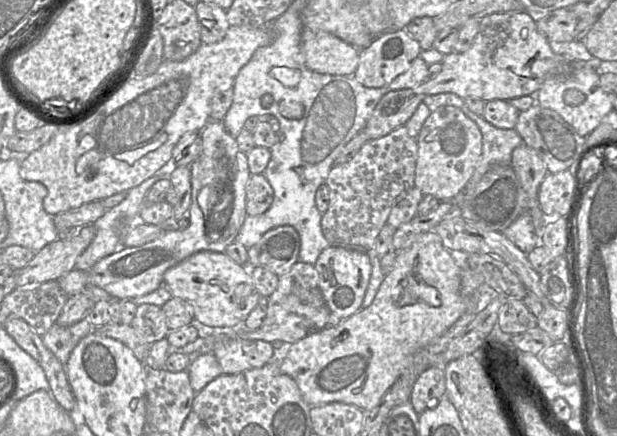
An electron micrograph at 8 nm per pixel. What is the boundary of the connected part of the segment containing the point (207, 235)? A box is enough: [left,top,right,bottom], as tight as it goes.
[57,120,251,300]

